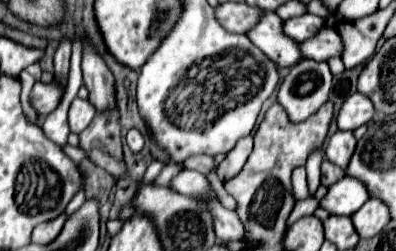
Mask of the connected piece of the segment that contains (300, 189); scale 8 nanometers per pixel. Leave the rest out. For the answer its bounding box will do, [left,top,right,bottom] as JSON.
[292,167,308,201]

